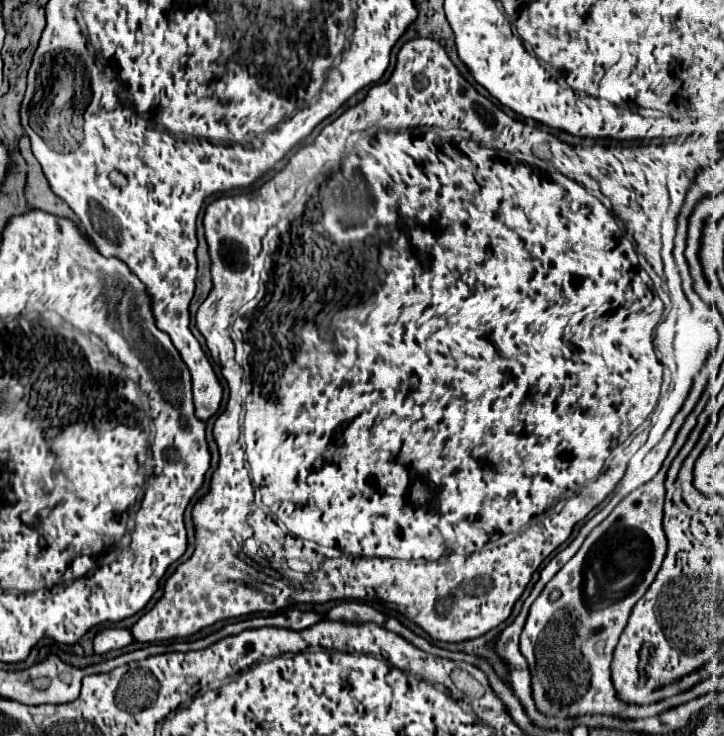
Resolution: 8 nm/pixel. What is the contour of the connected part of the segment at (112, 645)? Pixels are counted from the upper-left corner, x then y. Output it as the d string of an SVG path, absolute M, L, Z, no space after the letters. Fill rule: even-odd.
M108 628L108 630L102 630L102 632L96 634L96 638L94 638L94 652L96 654L104 654L104 652L110 652L110 650L124 648L130 642L132 642L130 630Z

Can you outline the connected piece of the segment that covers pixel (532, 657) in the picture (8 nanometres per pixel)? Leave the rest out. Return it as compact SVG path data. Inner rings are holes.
M654 480L630 492L612 512L600 522L584 540L574 558L570 558L558 574L544 586L540 596L532 602L530 614L520 634L520 652L530 668L532 698L538 712L554 718L578 718L586 714L606 714L624 720L640 720L662 714L672 706L686 702L686 694L666 698L650 706L628 706L616 698L610 682L610 662L616 642L628 622L630 610L644 596L652 580L656 578L662 560L666 556L666 536L662 530L662 510L656 510L656 484ZM550 590L560 590L562 596L556 602L548 600Z

